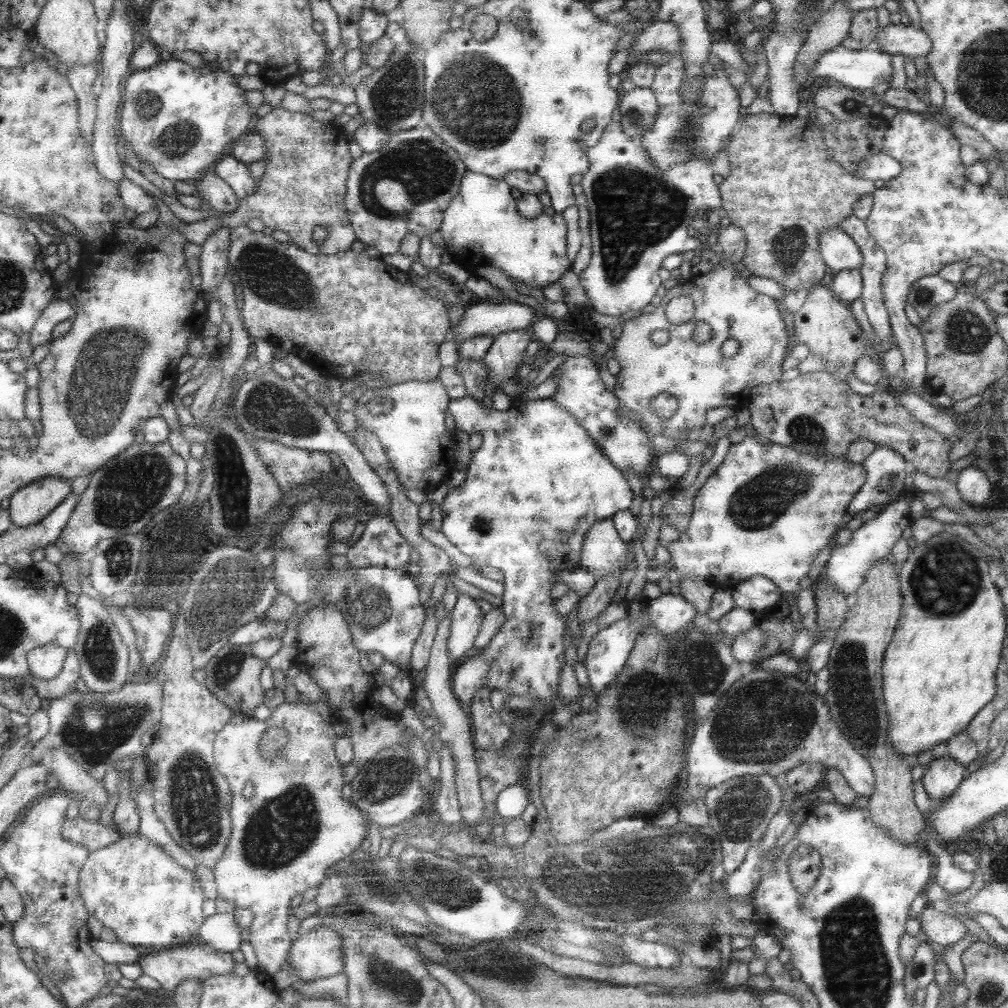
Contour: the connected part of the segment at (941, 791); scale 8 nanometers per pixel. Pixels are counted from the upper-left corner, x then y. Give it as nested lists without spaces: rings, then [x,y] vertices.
[[[949,756],[933,759],[925,769],[920,779],[927,796],[934,803],[941,798],[947,798],[966,774],[965,766],[953,761]]]

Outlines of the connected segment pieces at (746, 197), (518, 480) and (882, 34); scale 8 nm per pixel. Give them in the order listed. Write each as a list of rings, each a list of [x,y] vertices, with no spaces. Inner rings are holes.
[[[763,112],[745,114],[728,138],[729,173],[717,185],[721,208],[731,221],[730,226],[739,229],[745,239],[745,252],[740,260],[744,269],[753,277],[775,281],[784,294],[819,284],[825,274],[825,264],[819,257],[819,234],[839,228],[839,222],[851,216],[852,206],[859,196],[871,194],[876,189],[873,182],[863,182],[829,157],[818,131],[820,124],[814,115],[800,119]]]
[[[473,396],[452,400],[450,402],[449,414],[455,419],[460,430],[466,431],[468,434],[477,432],[481,434],[481,444],[475,452],[475,458],[468,464],[465,481],[455,488],[450,488],[441,508],[444,514],[442,518],[442,533],[461,551],[463,554],[470,556],[474,562],[474,566],[480,568],[482,566],[492,566],[503,572],[502,581],[502,597],[497,602],[499,610],[503,613],[505,622],[499,630],[491,637],[491,641],[481,648],[483,651],[479,655],[469,656],[463,659],[455,667],[452,676],[453,692],[457,696],[457,700],[461,702],[461,706],[469,710],[474,705],[481,688],[491,688],[492,691],[505,692],[509,696],[519,696],[531,698],[533,708],[529,712],[536,713],[541,716],[544,713],[551,712],[554,706],[555,690],[557,690],[557,682],[559,667],[564,659],[563,640],[563,621],[555,609],[553,609],[554,600],[550,597],[550,586],[555,583],[555,577],[566,571],[573,571],[575,565],[578,565],[578,554],[583,537],[587,529],[593,524],[606,518],[610,518],[612,514],[619,512],[628,512],[629,504],[633,502],[633,494],[627,485],[627,481],[618,468],[615,468],[603,452],[601,452],[598,444],[589,438],[589,435],[579,426],[575,419],[561,406],[557,406],[550,398],[533,399],[513,403],[507,411],[498,411],[493,408],[487,409]]]
[[[901,24],[887,25],[882,30],[878,28],[871,41],[885,54],[890,56],[902,54],[912,59],[924,57],[929,52],[931,44],[922,29]]]

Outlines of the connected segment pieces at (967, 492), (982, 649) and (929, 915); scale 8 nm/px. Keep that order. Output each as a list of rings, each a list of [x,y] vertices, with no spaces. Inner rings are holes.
[[[977,466],[959,470],[954,479],[954,486],[959,497],[973,507],[985,502],[990,496],[994,496],[989,480]]]
[[[945,523],[943,532],[909,549],[905,561],[898,570],[902,603],[895,630],[882,656],[880,677],[881,697],[883,698],[883,705],[887,716],[887,737],[889,742],[891,742],[891,747],[895,748],[895,753],[899,756],[912,760],[919,753],[931,751],[939,742],[945,742],[951,739],[951,737],[960,734],[967,727],[971,718],[974,718],[982,706],[987,705],[995,695],[994,674],[1001,656],[1003,638],[1006,636],[1005,620],[1007,618],[1004,615],[1005,605],[1002,603],[1001,590],[989,578],[987,568],[987,563],[985,563],[985,559],[979,549],[953,535],[950,531],[950,524]]]
[[[925,907],[917,914],[917,919],[920,924],[920,937],[935,949],[951,946],[967,935],[963,923],[949,913]]]

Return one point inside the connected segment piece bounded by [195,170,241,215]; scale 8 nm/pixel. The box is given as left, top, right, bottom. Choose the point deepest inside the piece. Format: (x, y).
(220, 196)

